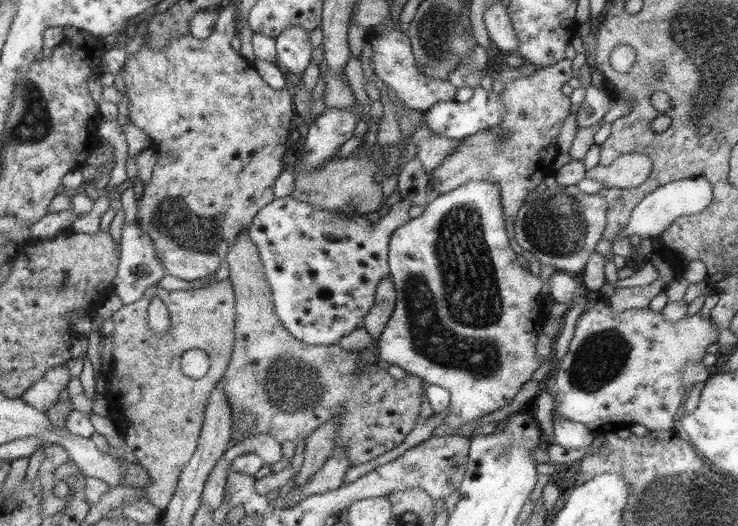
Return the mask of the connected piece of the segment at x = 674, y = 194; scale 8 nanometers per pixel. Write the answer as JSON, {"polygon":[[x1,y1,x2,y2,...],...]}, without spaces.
{"polygon":[[693,177,674,180,658,186,651,192,648,192,633,207,627,225,617,232,610,242,608,240,598,240,594,252,597,252,602,258,611,253,611,244,615,240,627,239,632,235,640,237,658,237,663,230,666,230,674,221,683,217,695,216,707,208,712,201,712,188,705,178]]}

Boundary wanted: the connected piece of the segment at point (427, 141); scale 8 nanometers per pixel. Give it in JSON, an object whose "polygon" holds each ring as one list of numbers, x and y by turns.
{"polygon":[[423,123,417,125,415,133,413,133,413,142,417,146,416,157,419,159,423,169,425,169,425,175,431,176,433,168,439,166,441,161,451,153,451,151,457,151,457,145,462,139,455,140,453,138,445,138,445,136,439,136,433,134,428,126]]}

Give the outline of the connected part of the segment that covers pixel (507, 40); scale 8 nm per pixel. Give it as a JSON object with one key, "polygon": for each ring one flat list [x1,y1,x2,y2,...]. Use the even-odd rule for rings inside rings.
{"polygon":[[500,2,489,4,483,12,483,23,495,53,509,54,517,52,517,36,512,28,509,16]]}

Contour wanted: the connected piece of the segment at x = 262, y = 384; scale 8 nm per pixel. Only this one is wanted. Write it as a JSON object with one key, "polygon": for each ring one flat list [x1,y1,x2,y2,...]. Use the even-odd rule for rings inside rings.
{"polygon":[[248,228,240,233,231,246,224,261,227,262,229,279,234,293,234,343,229,363,221,377,223,396,229,402,231,408,231,430,229,446,238,444,244,438,251,438,255,434,271,434,279,445,283,442,291,442,299,446,299,440,305,442,307,435,311,434,317,426,337,416,339,427,333,435,333,448,345,448,347,462,351,466,369,462,372,458,391,450,401,444,406,434,415,426,415,420,419,418,421,395,427,384,410,373,396,380,387,371,382,370,376,364,362,364,360,366,359,352,355,350,343,350,338,344,329,346,311,346,300,343,293,338,277,320,267,284,264,282,263,270,260,268,255,248,247,237],[249,414,253,416,253,425,249,425,249,431,243,433,239,429,239,416]]}

